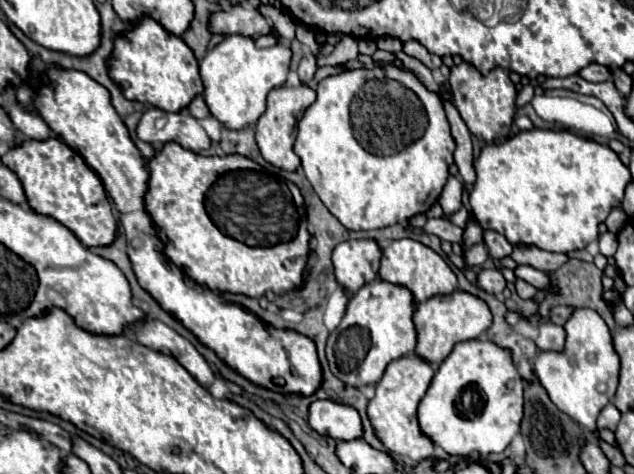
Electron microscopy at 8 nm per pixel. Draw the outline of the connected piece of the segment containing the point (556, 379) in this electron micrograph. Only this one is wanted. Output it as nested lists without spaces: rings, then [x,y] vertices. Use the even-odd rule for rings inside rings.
[[[574,307],[566,329],[566,349],[564,351],[540,351],[534,361],[534,373],[540,385],[546,389],[550,401],[578,421],[586,431],[597,430],[598,413],[612,401],[618,387],[618,353],[612,343],[612,335],[604,319],[594,309]],[[606,383],[608,391],[598,393],[596,385]]]

